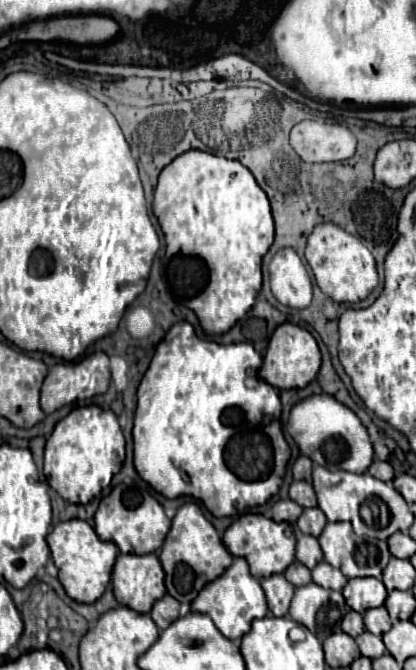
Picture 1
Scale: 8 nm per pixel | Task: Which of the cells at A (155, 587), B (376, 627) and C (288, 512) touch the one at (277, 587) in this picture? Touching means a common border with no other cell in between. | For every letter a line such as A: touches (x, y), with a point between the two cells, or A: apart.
A: apart
B: apart
C: apart

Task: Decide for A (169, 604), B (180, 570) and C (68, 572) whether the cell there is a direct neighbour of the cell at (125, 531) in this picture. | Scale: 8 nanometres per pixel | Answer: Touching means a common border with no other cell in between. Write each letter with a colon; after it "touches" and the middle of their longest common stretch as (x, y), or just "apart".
A: apart
B: touches (165, 536)
C: touches (104, 539)

